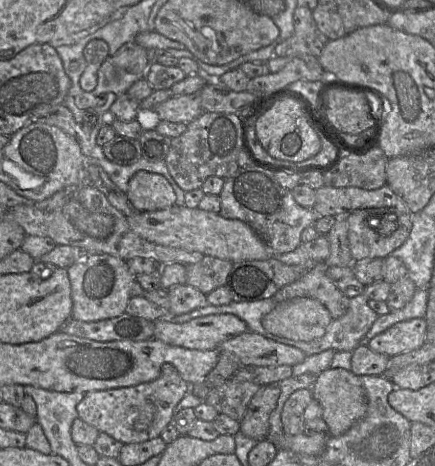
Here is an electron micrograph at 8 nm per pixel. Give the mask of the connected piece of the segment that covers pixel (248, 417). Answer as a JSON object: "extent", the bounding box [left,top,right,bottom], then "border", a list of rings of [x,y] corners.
{"extent":[240,384,281,441],"border":[[[278,384],[262,386],[249,402],[240,421],[240,432],[261,441],[267,437],[269,419],[277,406],[281,390]]]}

